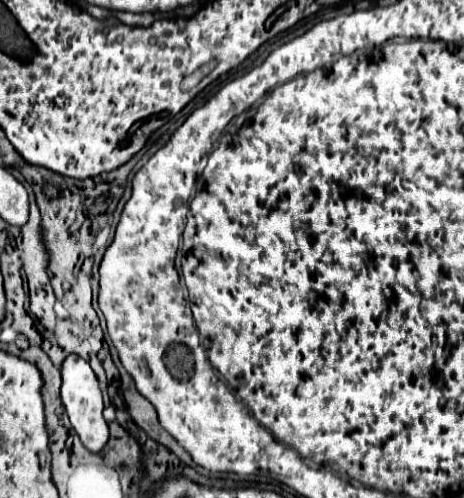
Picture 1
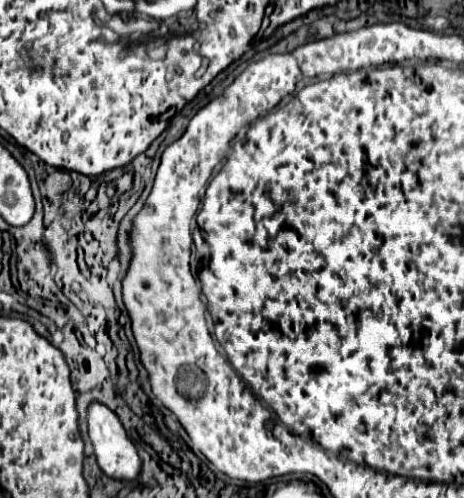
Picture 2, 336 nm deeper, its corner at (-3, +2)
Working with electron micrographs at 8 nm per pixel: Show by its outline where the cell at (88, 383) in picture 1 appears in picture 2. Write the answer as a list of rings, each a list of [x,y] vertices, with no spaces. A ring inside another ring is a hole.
[[[93,402],[89,406],[87,422],[89,422],[89,436],[91,436],[91,442],[93,442],[93,448],[95,448],[95,456],[97,456],[97,462],[101,466],[101,470],[113,480],[135,482],[139,478],[139,474],[141,474],[141,458],[137,454],[135,444],[129,440],[125,428],[121,426],[117,414],[113,414],[107,406],[103,406],[99,402]]]

